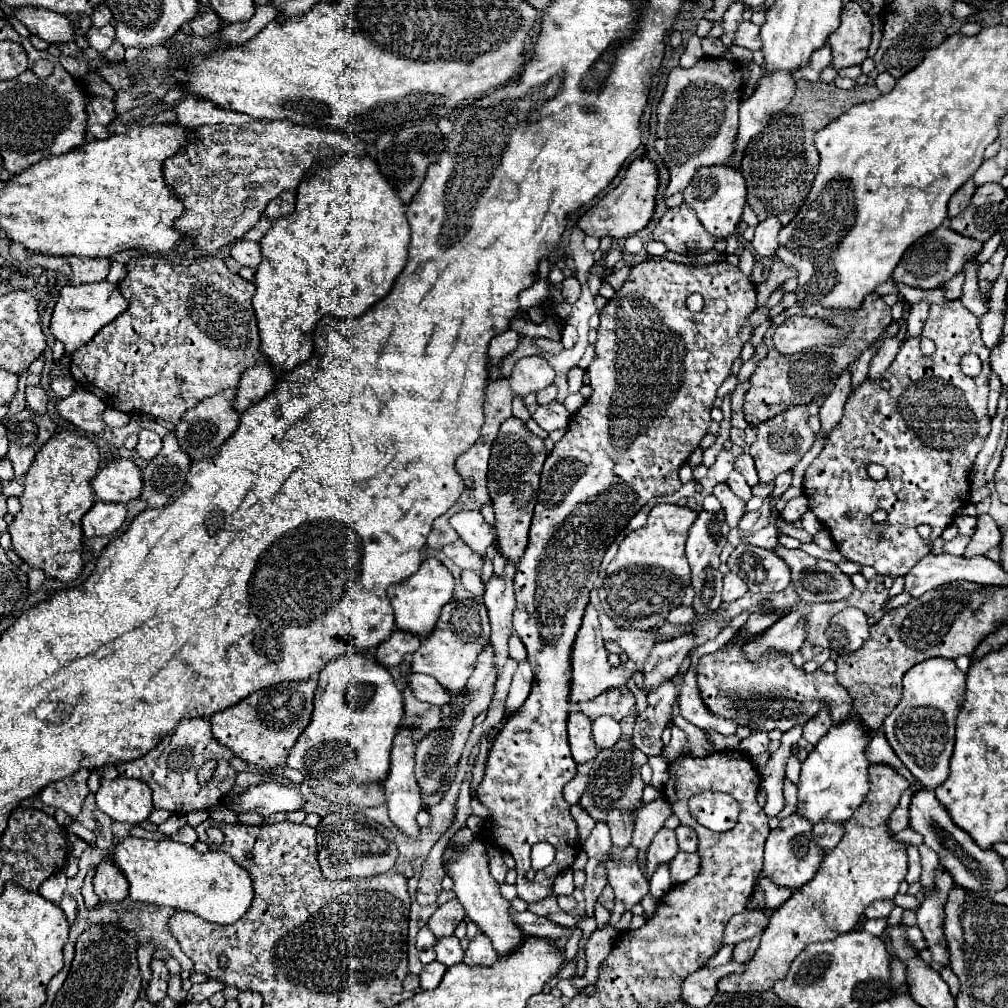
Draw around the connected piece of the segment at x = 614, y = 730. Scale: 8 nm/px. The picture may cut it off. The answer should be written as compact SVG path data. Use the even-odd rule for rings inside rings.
M600 716L598 720L592 722L592 736L594 736L594 742L598 748L610 748L620 740L622 730L614 718Z

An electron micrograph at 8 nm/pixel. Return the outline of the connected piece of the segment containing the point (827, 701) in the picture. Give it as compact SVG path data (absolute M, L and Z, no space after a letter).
M758 634L748 636L742 642L730 644L698 660L698 690L704 700L704 706L714 716L734 720L738 726L748 726L752 732L786 732L796 724L804 726L822 706L830 708L834 724L840 724L850 716L850 696L846 688L838 684L834 674L826 674L822 668L808 674L802 668L794 666L790 654L784 652L768 652L760 660L748 660L744 656L742 646L754 640L756 636Z

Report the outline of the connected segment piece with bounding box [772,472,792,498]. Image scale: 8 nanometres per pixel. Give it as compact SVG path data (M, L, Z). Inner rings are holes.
M784 472L782 476L778 476L778 478L776 478L776 488L774 488L774 494L772 494L772 496L780 498L780 496L788 490L790 482L792 482L792 472Z

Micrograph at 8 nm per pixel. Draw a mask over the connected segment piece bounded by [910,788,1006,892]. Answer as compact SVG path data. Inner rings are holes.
M922 788L914 794L910 804L910 828L924 836L924 844L938 854L940 864L952 874L958 886L976 892L998 892L1000 888L1006 888L1006 868L1002 868L1002 858L994 850L982 850L962 828L958 828L948 816L948 810L936 800L934 792Z

